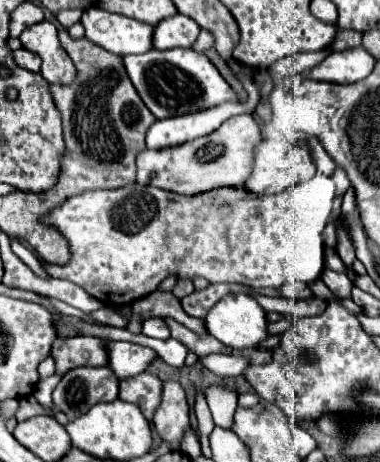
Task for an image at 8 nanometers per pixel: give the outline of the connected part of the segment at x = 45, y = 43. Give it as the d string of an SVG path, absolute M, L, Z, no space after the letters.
M40 21L30 25L20 35L20 41L24 49L36 53L42 59L42 75L46 81L56 85L70 85L70 81L74 81L78 75L72 59L58 41L58 29L54 23Z

